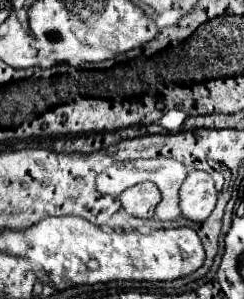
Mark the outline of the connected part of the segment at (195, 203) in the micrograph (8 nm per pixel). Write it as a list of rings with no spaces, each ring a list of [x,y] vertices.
[[[187,177],[179,189],[181,215],[191,221],[205,221],[217,203],[217,193],[207,187],[187,187]]]

